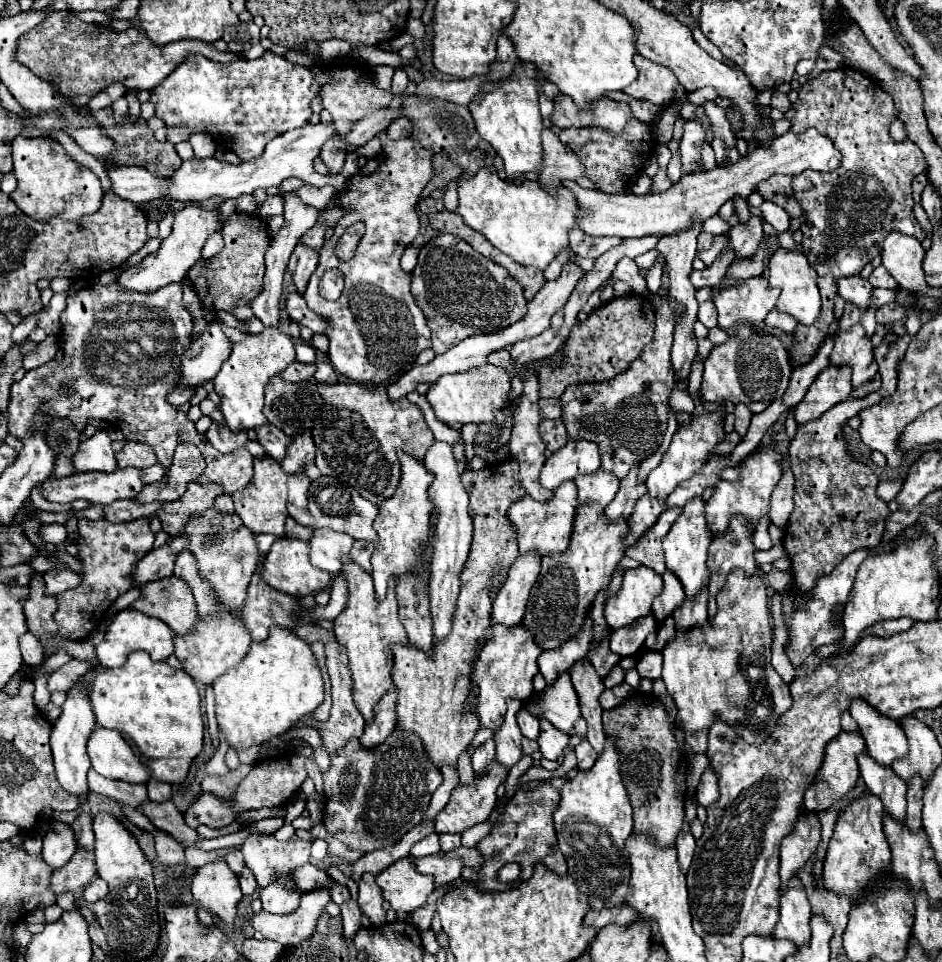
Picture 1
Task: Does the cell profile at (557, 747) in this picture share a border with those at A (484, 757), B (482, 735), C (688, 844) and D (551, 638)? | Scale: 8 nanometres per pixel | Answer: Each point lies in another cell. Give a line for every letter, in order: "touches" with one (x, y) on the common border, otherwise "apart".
A: apart
B: apart
C: apart
D: apart

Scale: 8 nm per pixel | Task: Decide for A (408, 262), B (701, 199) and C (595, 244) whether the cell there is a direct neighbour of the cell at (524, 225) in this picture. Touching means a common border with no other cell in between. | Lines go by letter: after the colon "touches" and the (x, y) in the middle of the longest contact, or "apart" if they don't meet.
A: apart
B: touches (575, 201)
C: touches (568, 235)

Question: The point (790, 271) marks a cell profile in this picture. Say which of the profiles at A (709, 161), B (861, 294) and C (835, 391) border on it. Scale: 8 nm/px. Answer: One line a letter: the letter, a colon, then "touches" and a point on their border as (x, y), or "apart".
A: apart
B: apart
C: apart

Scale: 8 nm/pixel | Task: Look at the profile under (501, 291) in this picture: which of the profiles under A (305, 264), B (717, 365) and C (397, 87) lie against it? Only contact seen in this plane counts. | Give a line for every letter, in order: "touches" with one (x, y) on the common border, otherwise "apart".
A: apart
B: apart
C: apart

